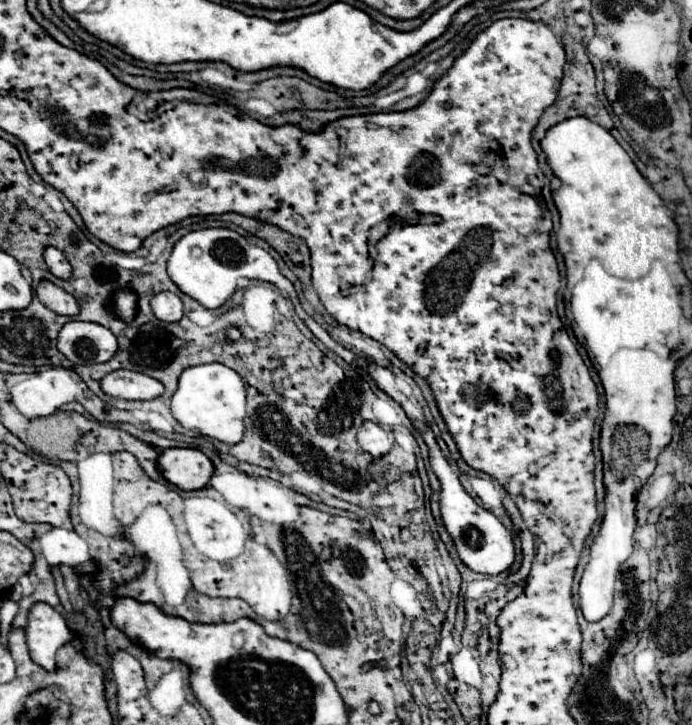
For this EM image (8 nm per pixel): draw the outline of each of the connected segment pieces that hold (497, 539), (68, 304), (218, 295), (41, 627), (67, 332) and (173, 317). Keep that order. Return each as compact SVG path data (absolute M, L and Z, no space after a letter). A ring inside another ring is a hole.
M417 425L417 429L421 431L421 437L423 437L423 441L429 447L431 469L433 469L433 473L437 475L437 479L439 479L441 484L439 500L441 517L443 517L443 523L445 523L449 535L453 537L453 543L457 547L457 553L459 553L461 561L469 569L473 569L477 573L485 573L485 575L499 575L499 573L507 571L513 565L513 561L515 561L515 549L513 549L511 533L501 525L501 521L491 511L483 509L481 505L477 505L469 497L469 493L463 489L459 477L453 473L449 461L443 457L431 427ZM423 431L427 431L427 433L423 433Z
M41 281L35 289L39 301L49 307L51 311L55 311L57 315L77 315L79 313L79 303L73 295L69 295L67 291L59 289L57 285L53 285L51 281Z
M219 227L219 229L201 229L201 231L191 231L185 237L181 237L175 247L173 253L167 261L167 273L171 277L171 281L189 297L193 297L195 301L199 301L203 307L207 309L217 309L221 307L237 289L237 279L247 277L247 279L259 279L259 281L267 281L273 283L283 295L287 295L293 305L295 305L295 313L299 319L305 321L305 325L311 329L311 333L333 353L337 353L339 357L343 357L347 363L355 361L355 353L345 349L341 343L337 343L311 315L307 315L303 311L303 307L299 305L299 297L297 291L293 287L293 283L279 271L275 259L261 247L251 245L243 235L239 235L237 231Z
M35 603L35 607L31 607L27 615L25 635L31 659L45 671L57 669L55 653L73 637L63 615L47 603Z
M69 321L59 331L57 349L75 365L93 365L105 363L115 355L117 339L97 323Z
M163 291L151 299L153 315L165 323L177 323L183 317L183 303L175 293Z

